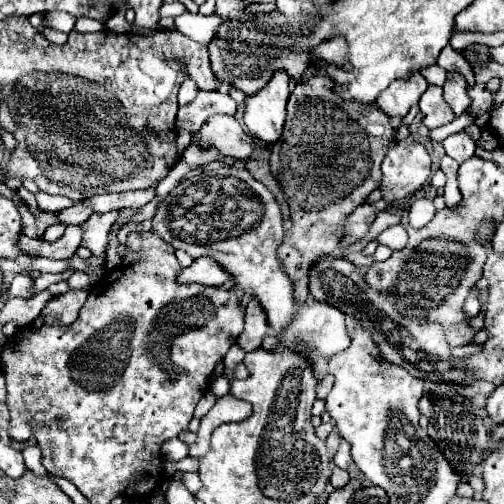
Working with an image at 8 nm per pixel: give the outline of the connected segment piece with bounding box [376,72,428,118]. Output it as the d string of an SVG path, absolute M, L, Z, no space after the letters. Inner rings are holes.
M412 74L409 79L395 80L376 98L376 106L392 116L406 116L412 106L418 104L420 96L426 92L428 82L422 74Z

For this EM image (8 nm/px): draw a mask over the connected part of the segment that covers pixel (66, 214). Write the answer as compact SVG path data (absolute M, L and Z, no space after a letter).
M72 206L72 208L66 208L66 210L60 210L58 212L58 220L62 224L82 224L86 220L86 216L90 216L92 208L88 206Z

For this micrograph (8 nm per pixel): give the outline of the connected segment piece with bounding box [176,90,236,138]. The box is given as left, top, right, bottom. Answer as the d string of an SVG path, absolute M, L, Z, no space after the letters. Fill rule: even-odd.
M200 90L190 104L178 110L176 126L178 130L186 130L194 138L200 126L214 114L236 114L236 102L228 92Z

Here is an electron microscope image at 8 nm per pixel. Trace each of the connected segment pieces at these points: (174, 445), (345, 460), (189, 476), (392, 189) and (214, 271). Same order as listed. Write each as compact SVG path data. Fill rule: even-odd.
M170 438L162 444L162 454L166 460L182 460L188 456L188 446L178 438Z
M342 440L340 446L338 446L338 452L334 456L334 464L338 468L344 468L346 470L350 466L350 462L352 462L352 458L350 458L350 444L346 440Z
M184 472L180 480L182 480L182 484L184 484L192 494L196 494L196 492L198 492L200 478L198 478L198 474L196 474L196 472Z
M410 136L396 142L392 150L386 152L382 162L382 198L392 204L404 200L408 194L420 190L430 178L430 154Z
M196 258L192 266L184 268L182 276L178 276L180 284L198 282L202 286L222 286L228 280L232 280L232 276L212 258Z

